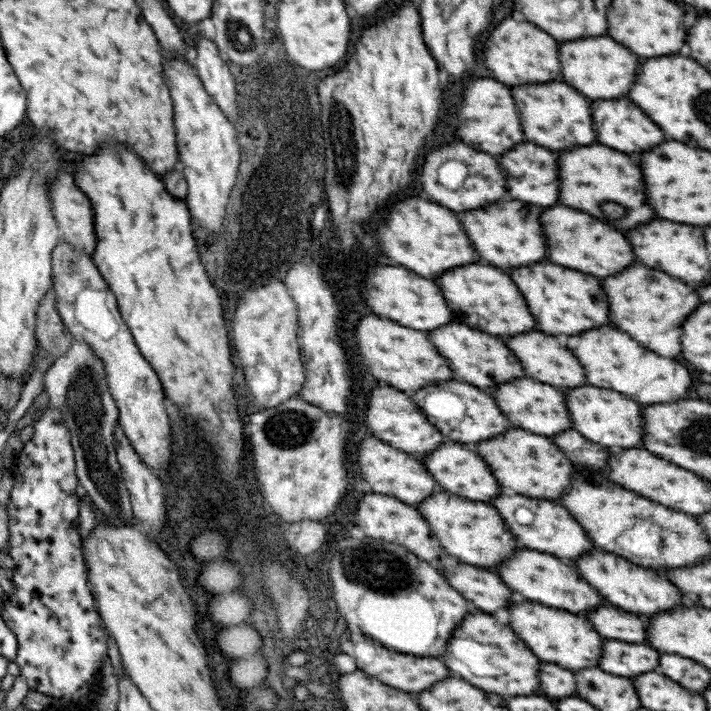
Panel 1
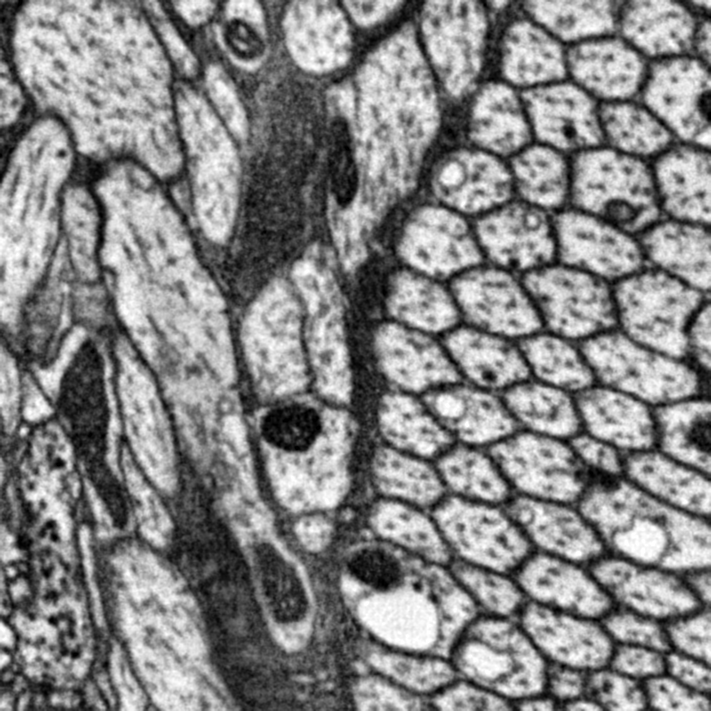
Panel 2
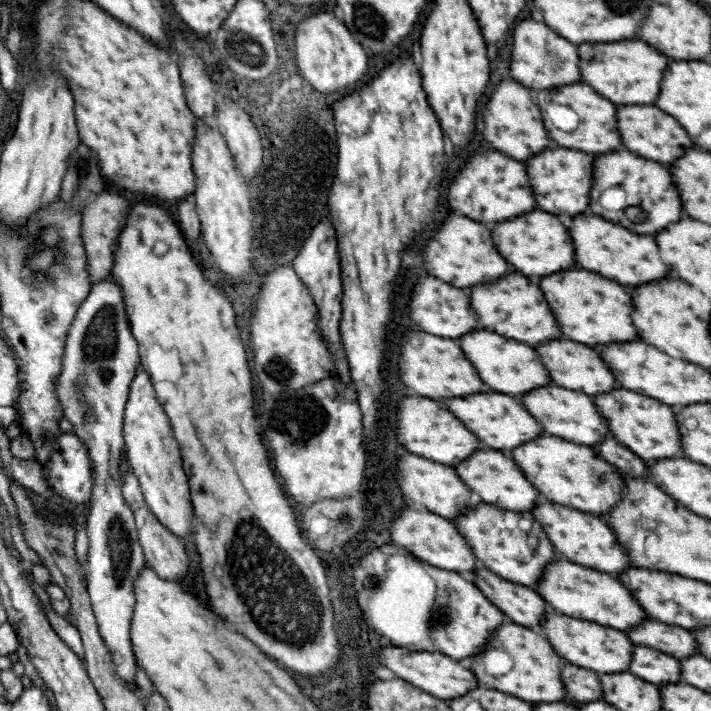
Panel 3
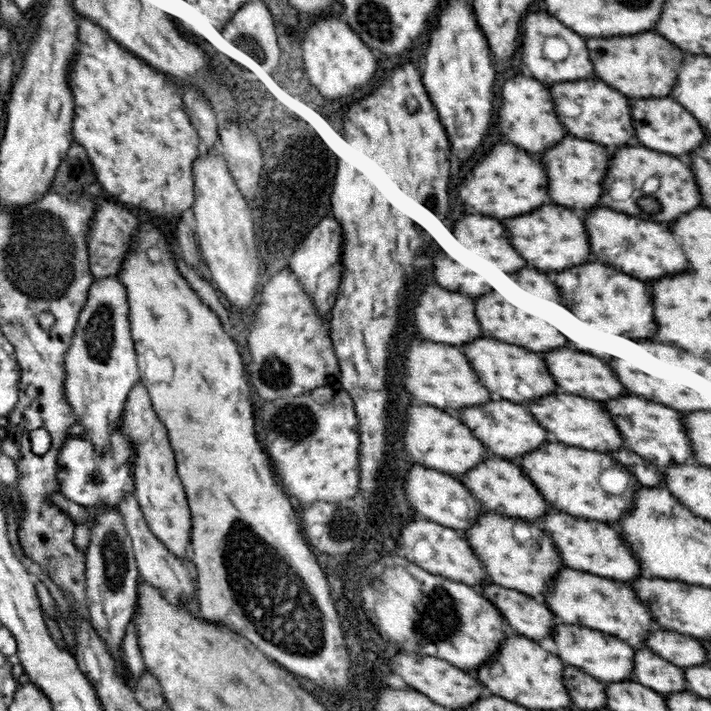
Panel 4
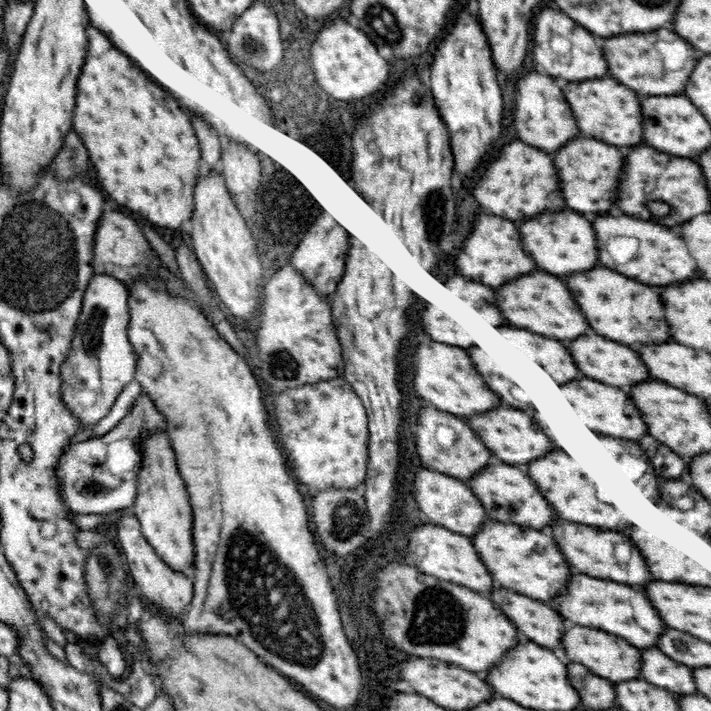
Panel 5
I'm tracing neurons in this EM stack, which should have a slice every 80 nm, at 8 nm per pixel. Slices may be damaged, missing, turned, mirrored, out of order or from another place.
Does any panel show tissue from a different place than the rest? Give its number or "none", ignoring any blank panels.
none

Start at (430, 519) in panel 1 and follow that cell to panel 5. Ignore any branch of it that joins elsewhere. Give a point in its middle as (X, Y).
(526, 561)

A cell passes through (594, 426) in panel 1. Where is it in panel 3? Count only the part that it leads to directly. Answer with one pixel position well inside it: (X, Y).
(648, 429)

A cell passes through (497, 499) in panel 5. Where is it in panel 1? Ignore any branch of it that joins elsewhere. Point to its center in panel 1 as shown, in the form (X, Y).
(463, 473)

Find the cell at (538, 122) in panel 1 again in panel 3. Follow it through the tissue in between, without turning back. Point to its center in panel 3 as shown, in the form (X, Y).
(596, 132)

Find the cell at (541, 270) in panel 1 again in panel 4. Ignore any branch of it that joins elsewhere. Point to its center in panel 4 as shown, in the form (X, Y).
(609, 306)

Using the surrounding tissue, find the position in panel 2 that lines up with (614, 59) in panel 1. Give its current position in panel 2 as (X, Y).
(614, 59)

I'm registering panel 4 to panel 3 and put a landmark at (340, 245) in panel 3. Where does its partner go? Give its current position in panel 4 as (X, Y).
(335, 252)

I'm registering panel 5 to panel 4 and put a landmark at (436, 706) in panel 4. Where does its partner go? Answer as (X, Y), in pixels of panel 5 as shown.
(433, 707)

